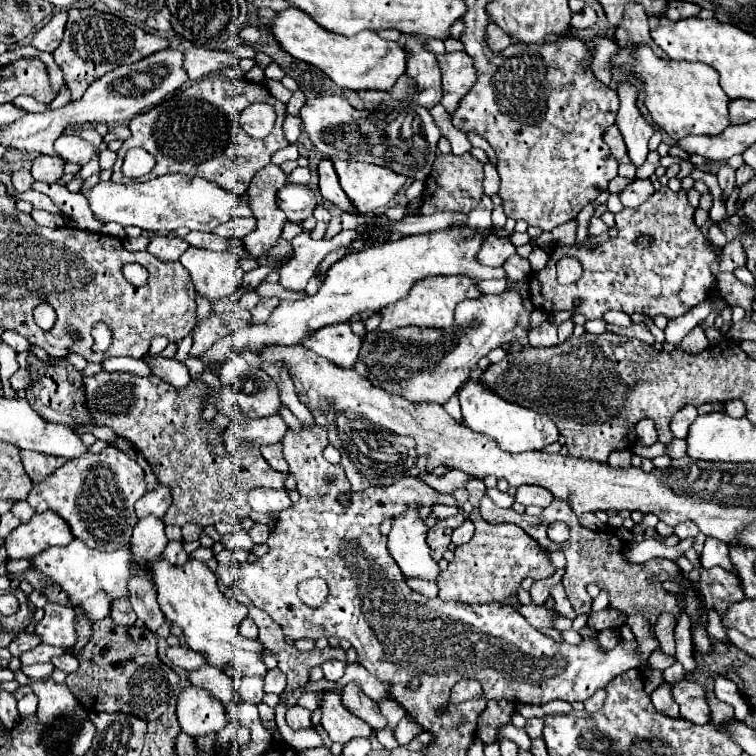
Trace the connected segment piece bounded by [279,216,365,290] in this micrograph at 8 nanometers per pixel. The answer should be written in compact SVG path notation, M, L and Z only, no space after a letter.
M314 216L307 218L303 222L303 232L297 234L291 244L293 244L293 258L279 268L279 284L291 290L305 290L307 280L315 274L317 266L321 260L341 248L349 246L353 240L357 240L365 228L355 228L355 230L341 230L337 236L331 240L311 240L310 232L316 225Z

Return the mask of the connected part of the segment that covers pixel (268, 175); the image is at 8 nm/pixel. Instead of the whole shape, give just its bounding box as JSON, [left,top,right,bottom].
[243,164,287,260]

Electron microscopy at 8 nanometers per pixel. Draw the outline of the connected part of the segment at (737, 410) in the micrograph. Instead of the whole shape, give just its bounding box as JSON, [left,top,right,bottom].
[725,400,747,418]

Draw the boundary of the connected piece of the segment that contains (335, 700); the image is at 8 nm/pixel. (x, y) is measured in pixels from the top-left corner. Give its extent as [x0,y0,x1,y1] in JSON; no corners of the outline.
[321,692,373,744]

